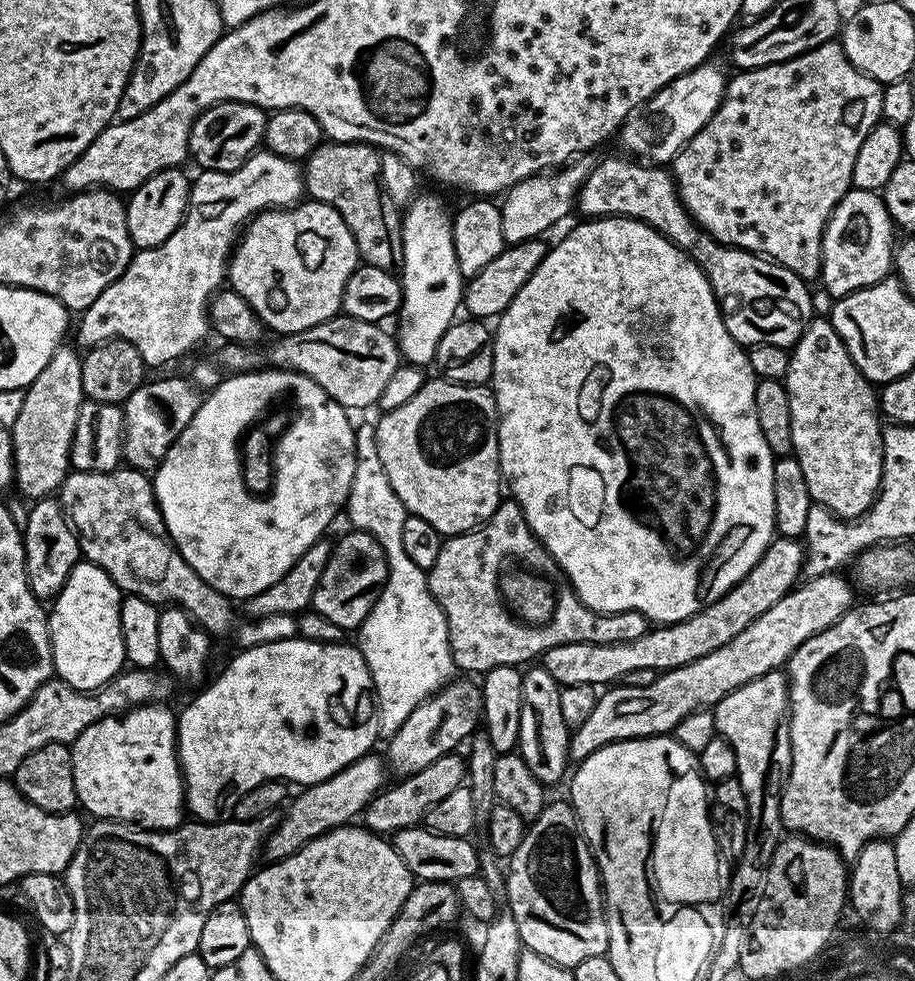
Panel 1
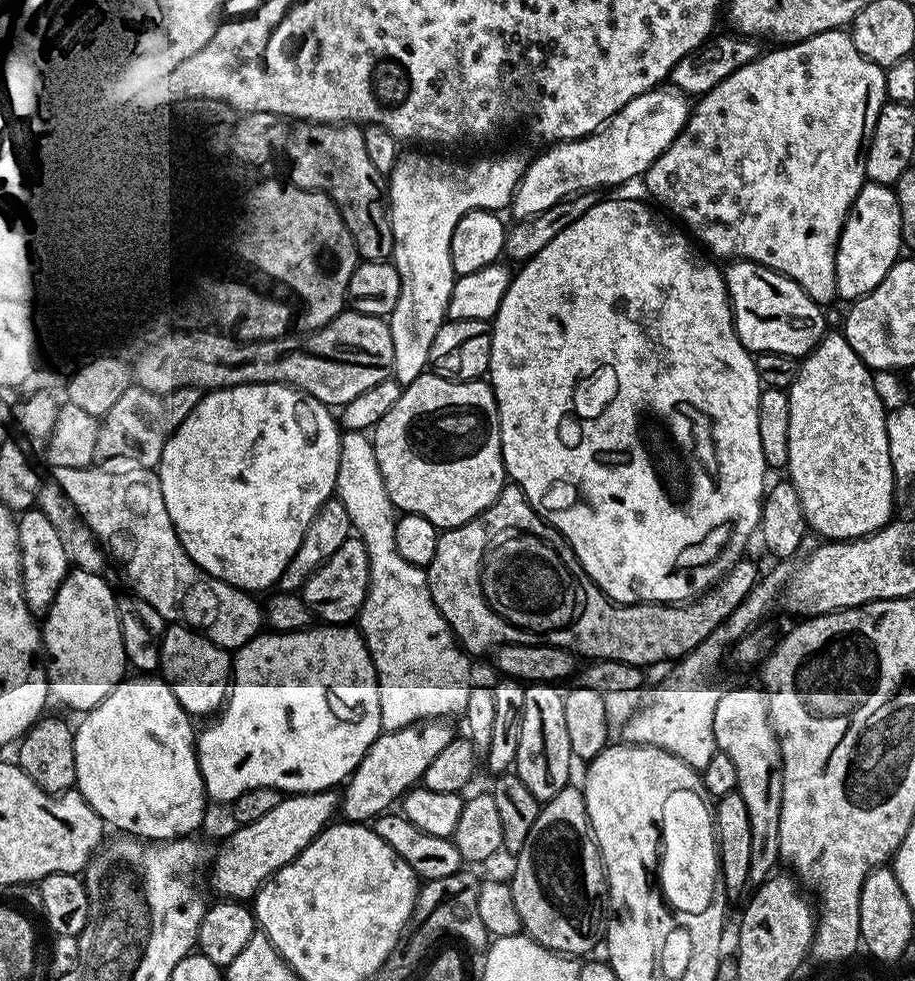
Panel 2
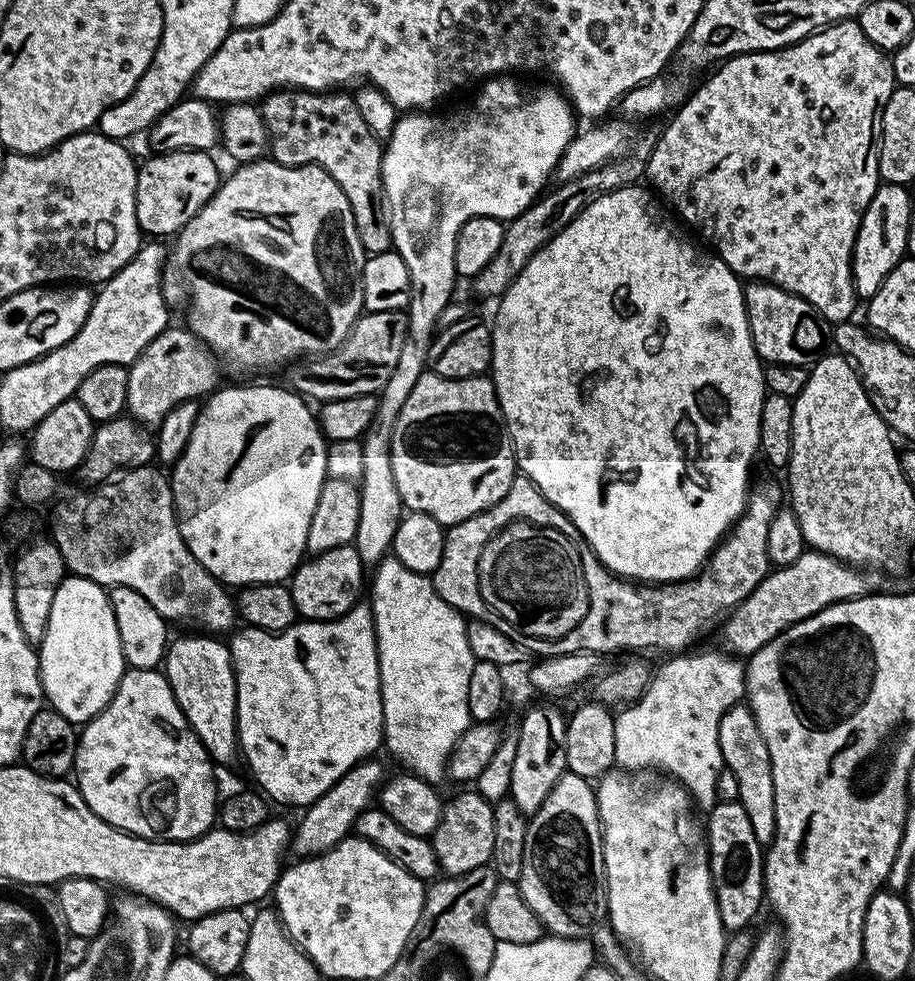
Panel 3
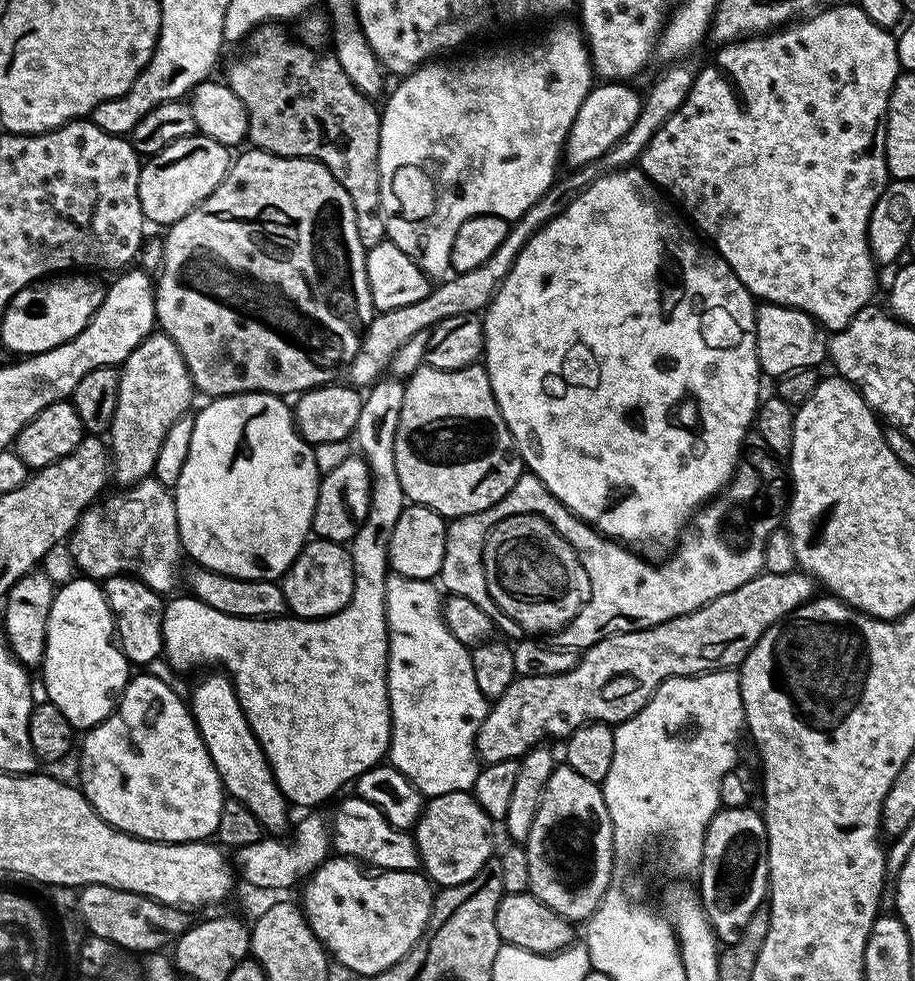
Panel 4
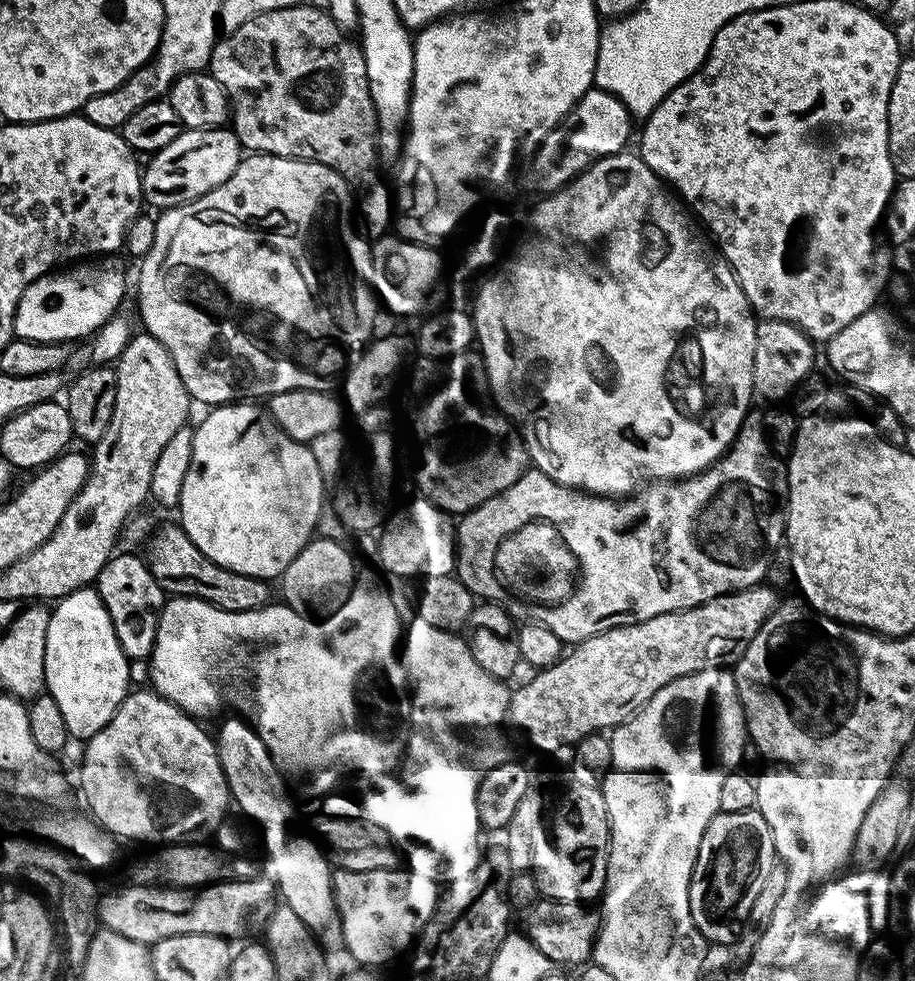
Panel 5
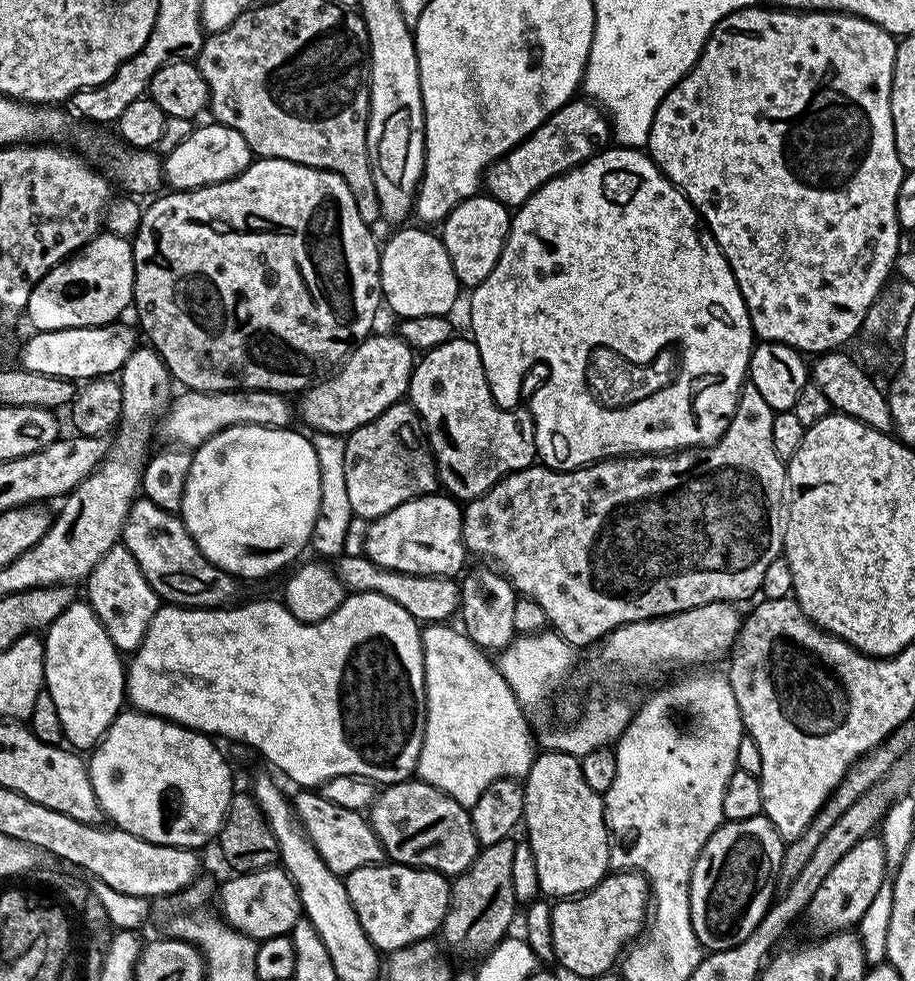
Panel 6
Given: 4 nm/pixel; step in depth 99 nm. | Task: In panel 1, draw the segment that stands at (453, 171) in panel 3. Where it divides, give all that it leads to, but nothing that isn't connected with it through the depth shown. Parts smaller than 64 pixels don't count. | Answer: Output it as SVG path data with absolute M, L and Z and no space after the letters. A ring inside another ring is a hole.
M417 195L409 203L400 221L402 234L402 262L398 269L398 279L404 290L404 301L400 303L398 321L401 328L398 331L398 347L400 355L409 365L428 366L436 359L438 342L442 342L442 334L457 319L461 311L462 301L465 296L466 280L458 270L458 262L454 254L454 234L452 233L453 217L448 216L444 204L436 196Z

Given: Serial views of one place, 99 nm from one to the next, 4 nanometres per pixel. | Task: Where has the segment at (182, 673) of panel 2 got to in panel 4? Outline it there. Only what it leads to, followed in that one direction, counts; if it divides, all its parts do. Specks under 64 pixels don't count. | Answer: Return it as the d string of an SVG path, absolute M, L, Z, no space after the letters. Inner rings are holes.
M223 671L209 672L212 673L202 677L192 688L190 711L196 729L200 731L202 742L218 770L227 795L242 802L242 806L246 806L246 810L250 810L250 814L254 814L265 829L269 828L272 831L269 833L283 833L280 831L284 827L289 827L290 805L276 784L272 768L264 757L264 751L261 750L252 728L248 725L246 714L236 697L236 687Z

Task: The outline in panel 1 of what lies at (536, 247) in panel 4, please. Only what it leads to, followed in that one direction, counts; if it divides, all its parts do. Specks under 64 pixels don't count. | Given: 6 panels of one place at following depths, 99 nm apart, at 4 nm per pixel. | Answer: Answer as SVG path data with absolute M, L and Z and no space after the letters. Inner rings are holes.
M601 216L588 218L577 228L572 228L556 245L549 247L542 258L541 264L526 279L526 284L514 295L513 301L506 306L494 324L494 366L490 391L496 397L496 414L500 422L498 430L498 450L500 451L500 475L503 483L510 491L511 499L515 500L522 514L526 514L526 522L530 530L540 539L544 549L552 555L555 567L561 568L568 575L567 583L576 591L576 597L590 610L595 612L641 612L650 622L657 625L682 622L694 614L698 614L708 604L727 594L742 578L750 574L750 570L762 558L764 551L777 535L776 519L774 518L774 466L776 460L770 446L766 446L766 438L758 430L758 414L754 414L754 390L758 377L752 373L747 351L731 336L724 325L724 317L720 310L720 301L712 291L708 281L708 273L692 261L691 256L675 244L667 240L656 228L651 228L646 222L635 220L629 216Z

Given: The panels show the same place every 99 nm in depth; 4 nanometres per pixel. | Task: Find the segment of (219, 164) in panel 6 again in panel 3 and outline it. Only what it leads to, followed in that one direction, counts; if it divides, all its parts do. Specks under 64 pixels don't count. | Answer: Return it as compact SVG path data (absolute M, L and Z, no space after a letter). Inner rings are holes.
M161 152L159 154L149 155L149 160L145 164L141 163L139 165L138 171L136 173L136 209L138 210L138 222L140 223L141 233L150 235L152 238L160 238L156 236L169 236L169 238L175 237L179 233L180 229L185 228L188 223L195 216L197 216L202 209L206 206L206 202L215 194L216 189L220 187L222 183L222 172L216 169L216 164L211 160L211 155L208 152Z

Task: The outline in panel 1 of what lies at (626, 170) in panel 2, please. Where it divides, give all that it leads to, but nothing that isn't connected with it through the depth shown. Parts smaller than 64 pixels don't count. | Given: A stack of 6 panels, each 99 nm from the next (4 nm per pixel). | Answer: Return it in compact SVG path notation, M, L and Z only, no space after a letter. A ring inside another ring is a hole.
M713 62L699 64L694 70L674 78L658 94L654 94L645 100L627 120L624 121L618 133L618 141L625 153L631 154L636 158L643 158L657 166L664 166L671 162L678 153L680 148L718 110L718 106L724 100L724 90L726 87L726 75ZM588 154L577 157L573 162L559 169L540 173L523 179L509 188L500 202L502 214L502 230L505 241L509 245L537 239L554 224L564 219L575 207L579 190L594 167L593 157Z

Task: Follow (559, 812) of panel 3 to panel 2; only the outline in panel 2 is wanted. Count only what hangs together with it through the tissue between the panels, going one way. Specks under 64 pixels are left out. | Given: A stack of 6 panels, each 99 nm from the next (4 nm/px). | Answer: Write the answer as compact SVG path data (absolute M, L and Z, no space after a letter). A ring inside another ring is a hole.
M579 787L563 788L554 798L543 801L537 820L521 852L514 856L514 862L516 869L510 875L514 906L518 906L520 926L527 935L550 950L573 958L583 957L588 954L583 952L605 939L606 869Z

